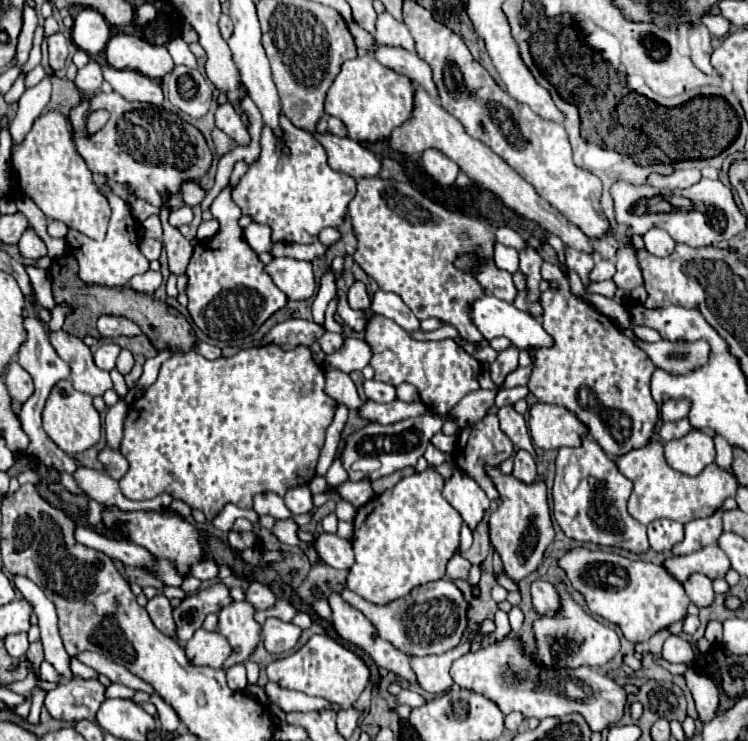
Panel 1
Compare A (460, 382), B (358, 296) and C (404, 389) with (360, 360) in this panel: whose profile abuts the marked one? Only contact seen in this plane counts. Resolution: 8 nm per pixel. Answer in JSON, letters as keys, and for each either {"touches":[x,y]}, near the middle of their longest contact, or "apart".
{"A":{"touches":[370,350]},"B":"apart","C":"apart"}

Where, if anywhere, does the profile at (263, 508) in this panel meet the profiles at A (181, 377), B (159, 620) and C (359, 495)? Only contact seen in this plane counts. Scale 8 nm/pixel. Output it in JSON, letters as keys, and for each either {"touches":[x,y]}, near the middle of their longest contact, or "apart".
{"A":{"touches":[264,491]},"B":"apart","C":"apart"}

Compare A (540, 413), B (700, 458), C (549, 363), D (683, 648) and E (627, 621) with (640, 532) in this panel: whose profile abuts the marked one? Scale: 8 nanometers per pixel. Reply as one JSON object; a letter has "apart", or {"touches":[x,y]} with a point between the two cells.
{"A":{"touches":[574,447]},"B":"apart","C":{"touches":[599,445]},"D":"apart","E":{"touches":[620,551]}}

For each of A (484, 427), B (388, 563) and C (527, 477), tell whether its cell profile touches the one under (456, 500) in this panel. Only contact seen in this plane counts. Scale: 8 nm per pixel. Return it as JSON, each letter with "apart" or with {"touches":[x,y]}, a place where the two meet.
{"A":{"touches":[475,481]},"B":{"touches":[450,502]},"C":"apart"}

